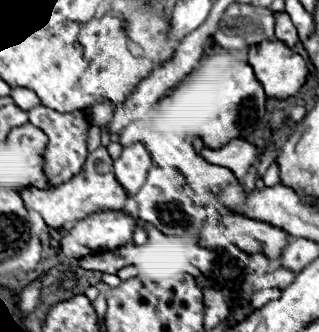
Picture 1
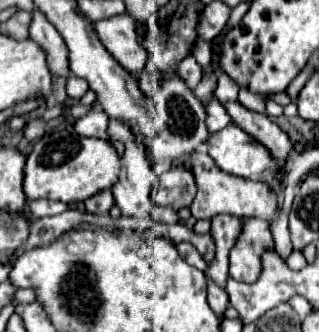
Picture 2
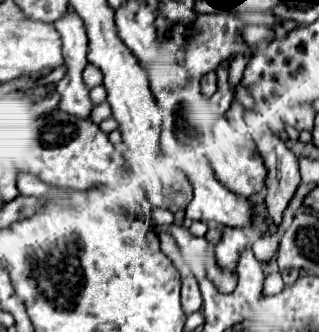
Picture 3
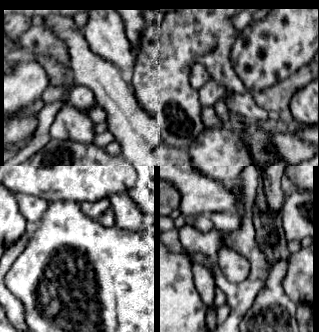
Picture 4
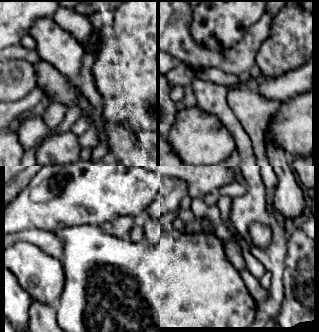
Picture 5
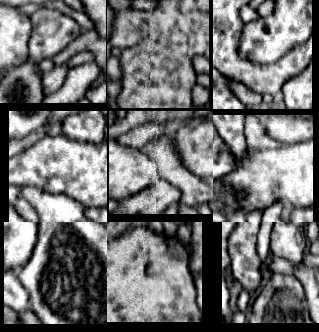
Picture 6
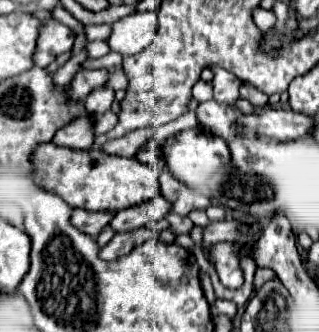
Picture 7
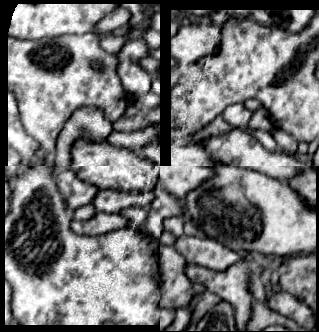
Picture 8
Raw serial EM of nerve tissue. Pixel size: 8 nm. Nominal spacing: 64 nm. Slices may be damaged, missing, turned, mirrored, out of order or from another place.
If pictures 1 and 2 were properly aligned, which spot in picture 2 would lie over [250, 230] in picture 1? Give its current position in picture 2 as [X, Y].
[130, 59]

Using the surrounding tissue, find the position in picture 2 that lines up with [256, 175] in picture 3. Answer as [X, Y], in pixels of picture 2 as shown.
[251, 159]

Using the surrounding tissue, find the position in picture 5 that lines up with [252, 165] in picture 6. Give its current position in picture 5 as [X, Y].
[245, 134]

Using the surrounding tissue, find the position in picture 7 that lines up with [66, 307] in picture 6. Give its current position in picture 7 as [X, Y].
[62, 315]

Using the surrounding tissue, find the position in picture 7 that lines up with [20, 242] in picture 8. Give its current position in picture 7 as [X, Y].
[53, 293]

